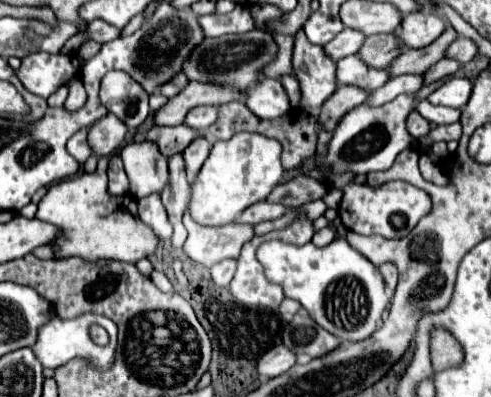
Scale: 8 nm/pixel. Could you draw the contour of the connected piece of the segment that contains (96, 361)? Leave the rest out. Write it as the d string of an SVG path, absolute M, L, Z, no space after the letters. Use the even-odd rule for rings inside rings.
M83 313L75 319L61 319L61 317L51 317L51 321L47 325L43 325L39 329L39 335L37 335L37 341L35 345L31 347L33 353L39 357L39 361L43 363L43 367L49 367L49 369L57 369L61 365L65 365L67 361L75 359L75 357L83 357L87 361L91 361L95 367L99 369L107 369L113 361L113 353L115 353L115 345L117 345L117 325L105 317L105 315L97 315L97 313ZM91 323L99 323L101 327L107 329L109 333L109 343L107 345L95 345L89 337L89 325Z

